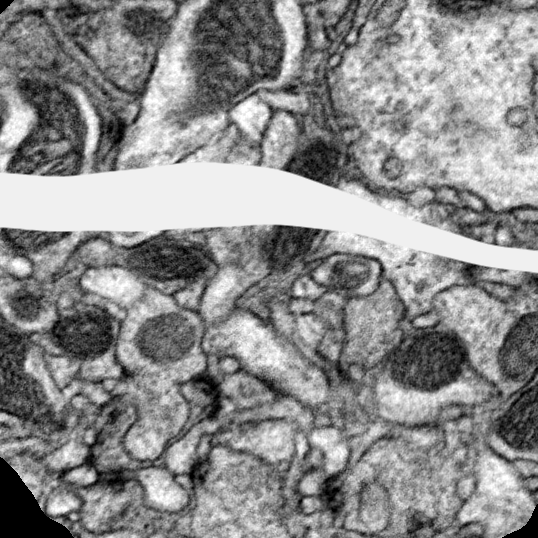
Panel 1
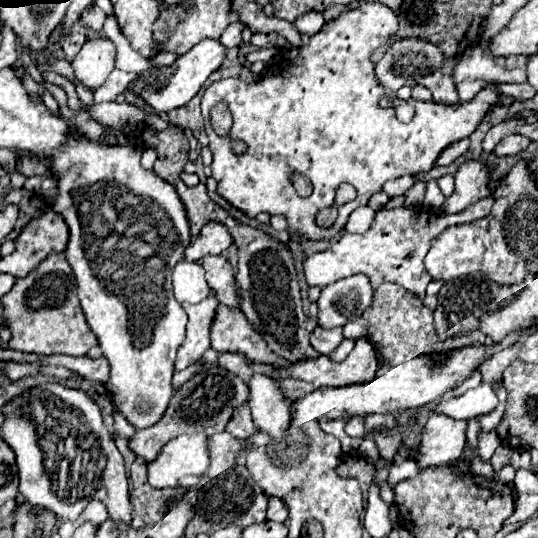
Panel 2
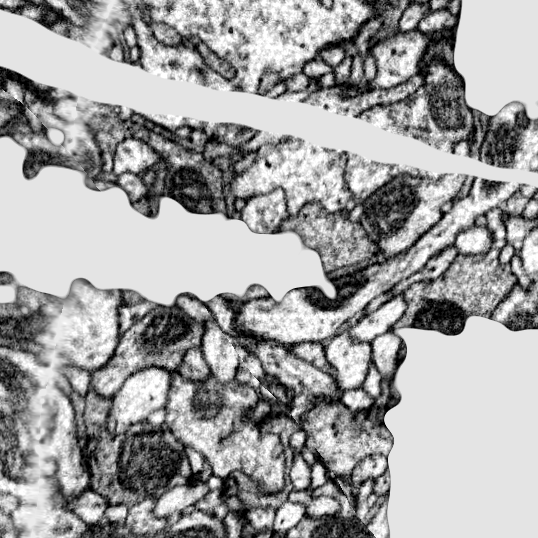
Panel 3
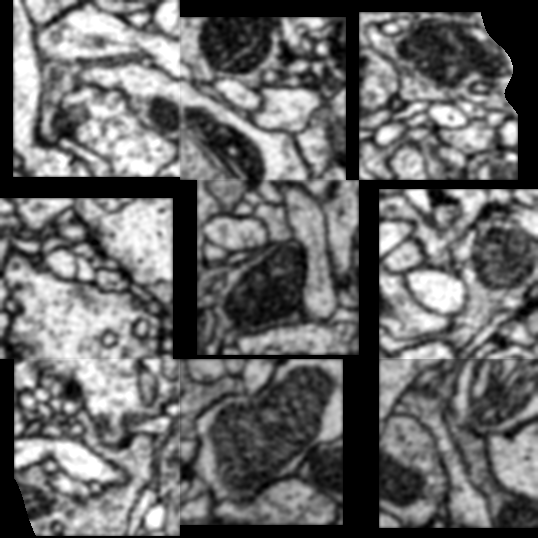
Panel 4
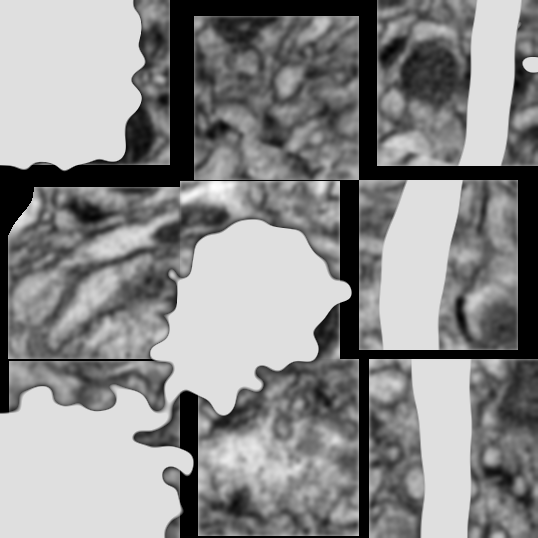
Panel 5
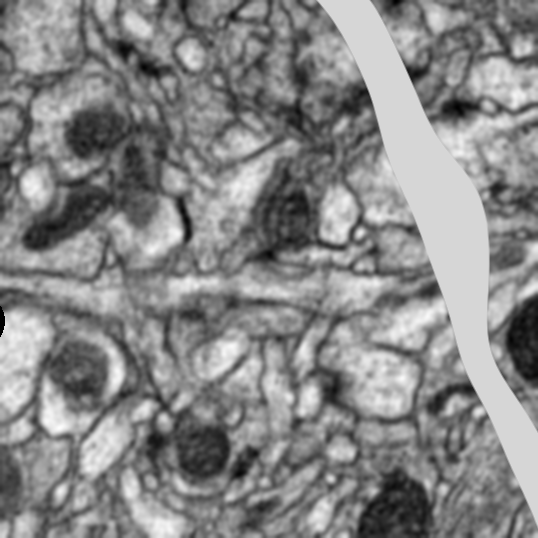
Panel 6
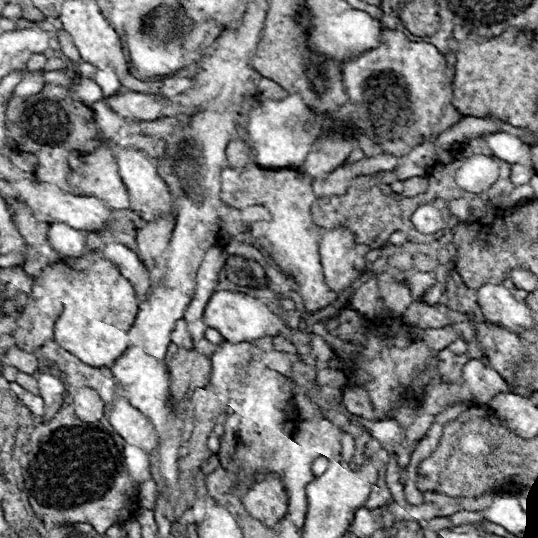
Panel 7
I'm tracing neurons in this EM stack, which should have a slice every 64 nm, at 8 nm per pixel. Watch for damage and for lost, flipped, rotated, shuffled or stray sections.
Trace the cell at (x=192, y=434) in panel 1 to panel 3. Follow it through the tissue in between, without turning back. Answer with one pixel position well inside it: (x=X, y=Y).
(x=300, y=474)

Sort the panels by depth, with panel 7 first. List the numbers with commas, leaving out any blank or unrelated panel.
7, 6, 5, 4, 3, 2, 1

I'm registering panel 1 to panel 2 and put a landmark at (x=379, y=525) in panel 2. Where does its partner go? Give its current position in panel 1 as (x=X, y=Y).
(x=177, y=459)

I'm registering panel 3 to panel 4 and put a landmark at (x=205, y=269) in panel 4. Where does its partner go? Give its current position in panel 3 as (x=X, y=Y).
(x=239, y=173)

